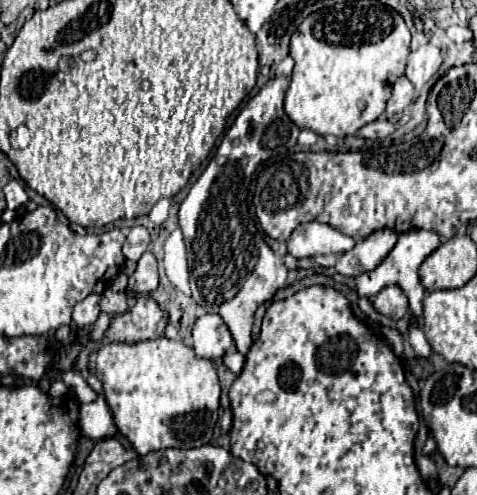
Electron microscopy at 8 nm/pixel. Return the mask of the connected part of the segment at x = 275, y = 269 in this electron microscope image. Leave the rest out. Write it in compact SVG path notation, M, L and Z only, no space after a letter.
M280 75L272 77L248 103L240 109L236 121L224 135L216 155L210 159L206 171L198 177L198 181L192 185L190 193L180 205L178 219L180 229L184 233L184 243L188 247L188 265L190 265L190 289L192 297L198 305L202 305L208 313L218 313L224 323L228 325L234 343L242 355L248 353L252 345L252 319L258 305L272 299L274 293L288 283L288 269L284 267L282 259L274 255L274 251L264 241L264 231L260 229L256 217L250 213L246 197L248 197L248 185L252 181L252 173L256 167L278 153L288 153L296 145L300 129L290 121L290 117L284 111L284 91L288 89L290 79Z

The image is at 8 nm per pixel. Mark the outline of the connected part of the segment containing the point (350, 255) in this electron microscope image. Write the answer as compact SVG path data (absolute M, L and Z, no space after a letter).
M392 229L374 231L372 235L362 239L354 249L340 255L338 263L332 267L332 273L358 277L366 271L372 271L386 259L386 255L394 249L396 241L398 241L398 235Z

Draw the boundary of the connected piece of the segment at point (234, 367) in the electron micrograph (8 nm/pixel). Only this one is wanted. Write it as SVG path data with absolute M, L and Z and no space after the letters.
M228 351L224 355L224 365L232 371L232 373L240 373L242 371L242 365L244 365L244 357L238 353L238 351Z

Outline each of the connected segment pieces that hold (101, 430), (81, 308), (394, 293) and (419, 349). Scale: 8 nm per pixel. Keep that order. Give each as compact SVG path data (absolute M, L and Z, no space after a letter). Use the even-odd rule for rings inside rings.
M98 395L92 403L80 405L80 429L90 439L104 439L116 433L116 423L104 395Z
M90 293L84 301L76 303L74 305L74 313L72 313L72 319L78 327L84 327L84 325L92 325L98 315L100 315L100 301L102 301L102 295L98 293Z
M398 285L384 287L372 301L374 309L394 321L402 319L408 313L408 299L404 297L402 289Z
M412 323L410 329L408 329L408 341L410 341L412 349L416 351L416 355L420 355L420 357L430 357L432 349L430 349L430 345L428 345L422 329L418 329L416 323Z

